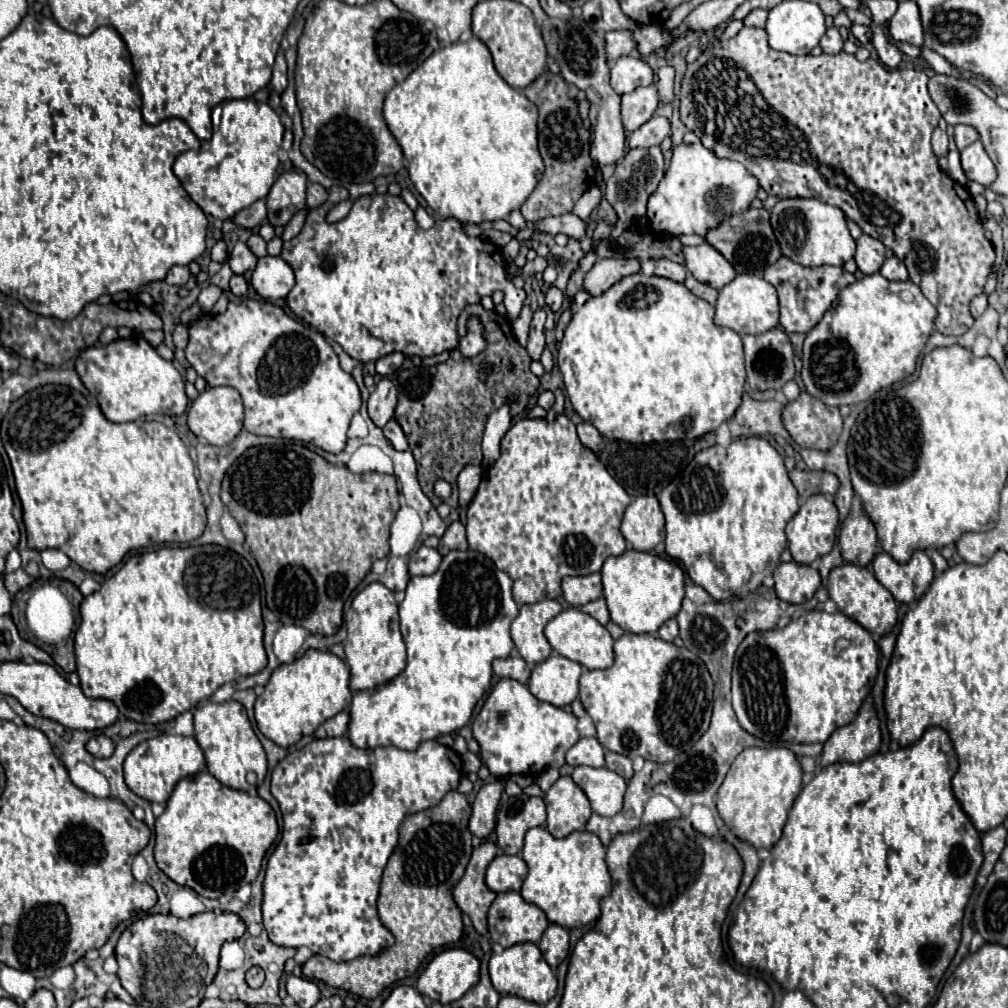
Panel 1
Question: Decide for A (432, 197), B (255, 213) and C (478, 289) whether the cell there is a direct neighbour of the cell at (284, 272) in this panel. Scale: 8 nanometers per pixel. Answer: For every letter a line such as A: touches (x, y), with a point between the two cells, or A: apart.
A: apart
B: apart
C: touches (293, 273)

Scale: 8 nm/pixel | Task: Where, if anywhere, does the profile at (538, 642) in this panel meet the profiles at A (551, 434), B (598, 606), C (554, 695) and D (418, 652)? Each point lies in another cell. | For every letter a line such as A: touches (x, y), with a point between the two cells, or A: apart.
A: touches (538, 601)
B: apart
C: touches (542, 661)
D: touches (510, 630)

